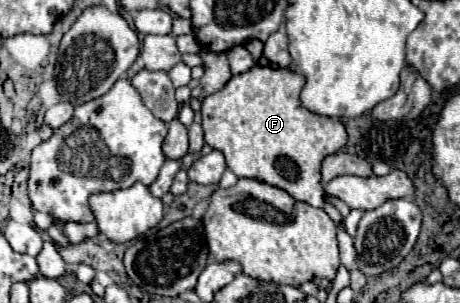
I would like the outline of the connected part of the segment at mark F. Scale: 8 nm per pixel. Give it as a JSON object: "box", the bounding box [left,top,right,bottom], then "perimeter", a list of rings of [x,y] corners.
{"box":[202,67,346,227],"perimeter":[[[252,67],[248,73],[234,75],[228,85],[202,101],[204,139],[212,149],[220,149],[226,165],[242,179],[256,179],[288,191],[298,201],[324,209],[330,219],[342,227],[344,217],[324,199],[320,183],[320,163],[324,157],[340,151],[346,141],[346,129],[340,121],[310,113],[300,103],[304,75],[290,69]]]}

